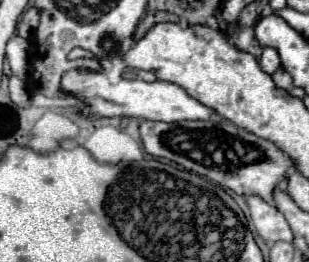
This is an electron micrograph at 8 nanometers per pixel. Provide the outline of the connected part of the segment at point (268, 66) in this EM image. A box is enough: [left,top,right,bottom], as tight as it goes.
[260,46,280,74]

